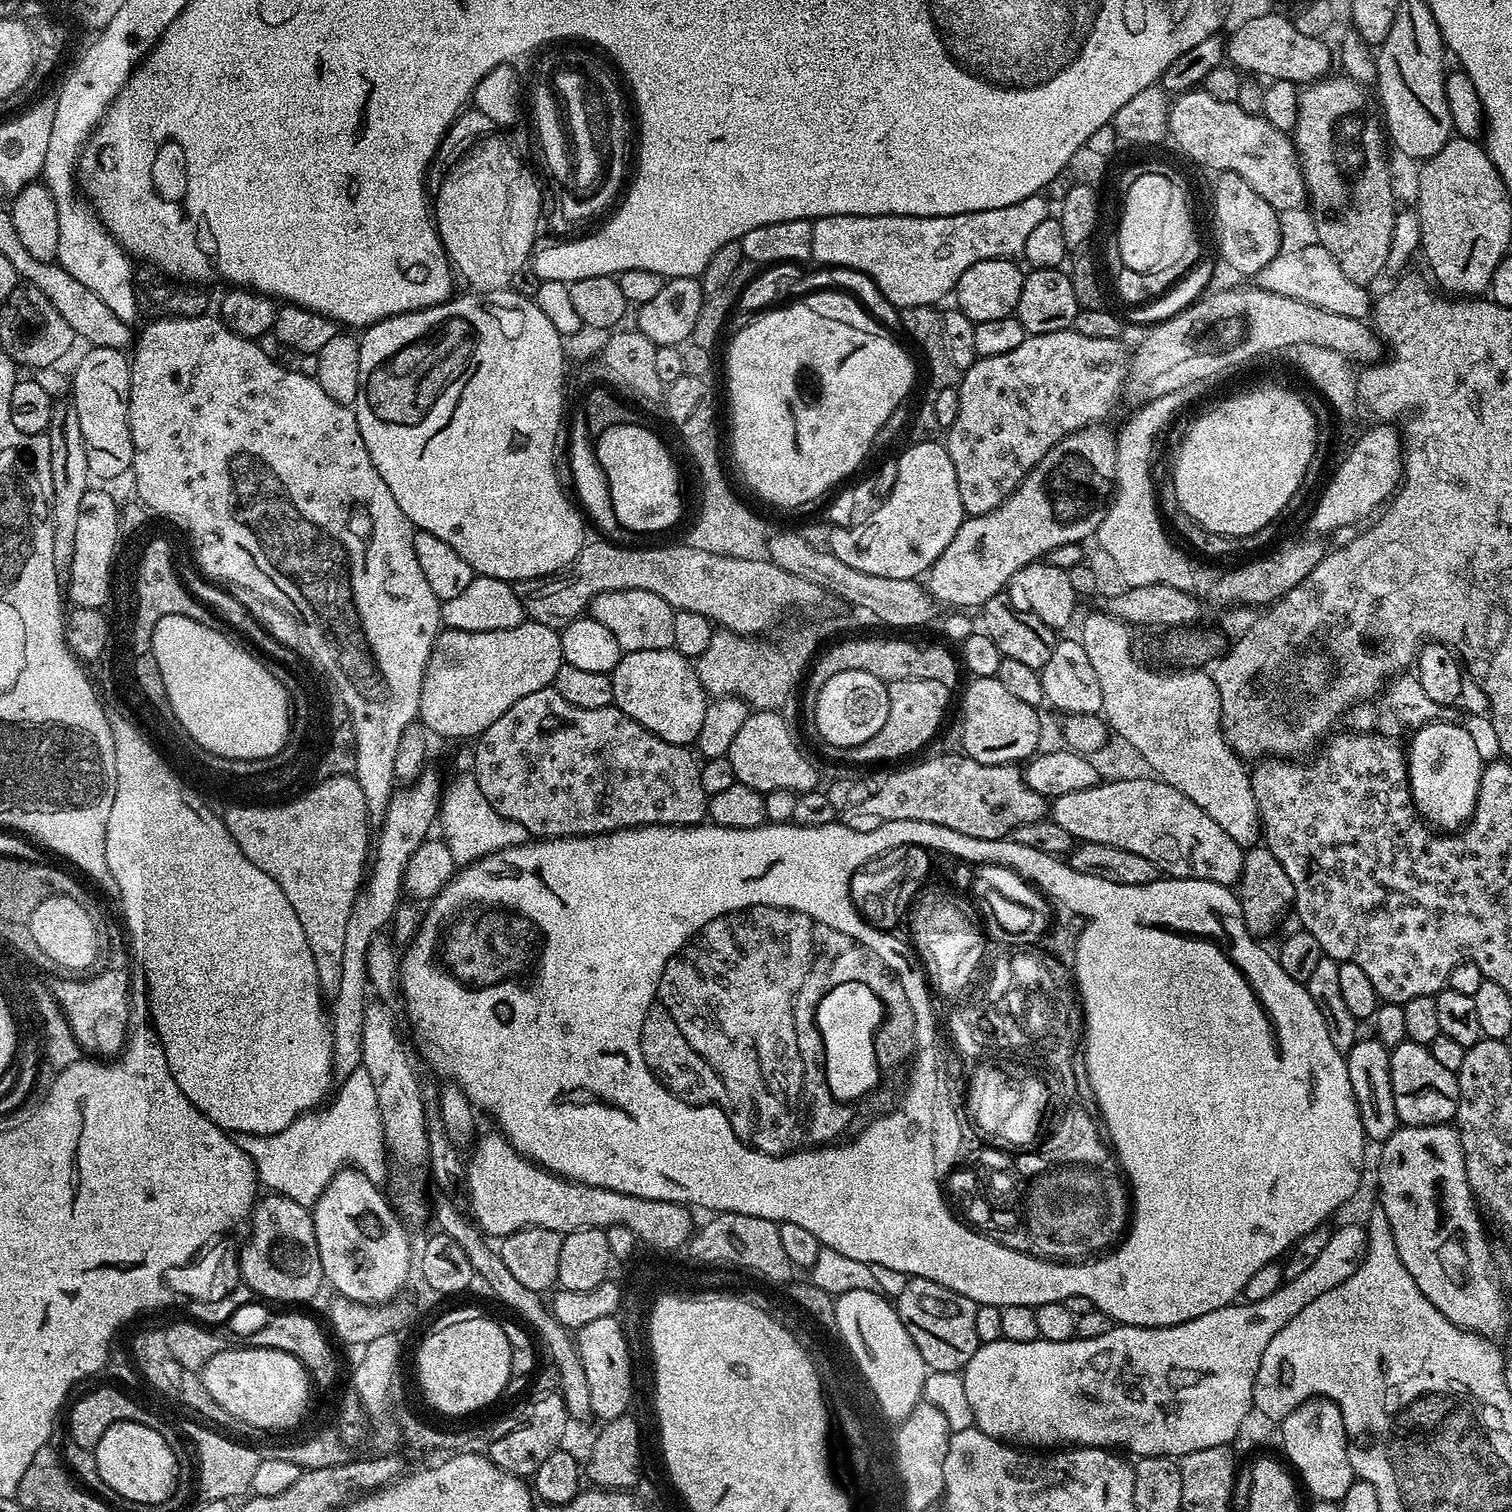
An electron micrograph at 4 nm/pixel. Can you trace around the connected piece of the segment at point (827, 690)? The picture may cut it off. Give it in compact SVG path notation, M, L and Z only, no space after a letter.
M842 670L840 674L834 674L832 678L827 679L822 690L818 690L816 699L817 730L825 742L832 746L842 748L862 746L862 742L870 742L870 738L874 738L874 734L878 734L878 730L882 730L882 726L886 722L887 709L888 690L885 681L874 678L874 674L870 674L866 670Z

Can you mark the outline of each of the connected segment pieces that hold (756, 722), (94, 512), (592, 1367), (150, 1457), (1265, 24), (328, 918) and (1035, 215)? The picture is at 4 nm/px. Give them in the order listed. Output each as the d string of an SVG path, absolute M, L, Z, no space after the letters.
M756 710L742 722L734 742L730 742L728 761L734 766L734 774L739 783L759 792L788 790L794 793L810 792L817 787L816 768L804 757L802 749L796 745L786 721L776 710Z
M90 490L82 498L82 508L78 514L78 528L74 530L74 554L72 565L66 577L66 596L77 608L105 607L108 595L114 587L113 565L116 559L112 540L115 540L116 510L118 504L112 501L108 492Z
M616 1316L586 1322L575 1333L576 1349L580 1351L582 1370L586 1370L586 1383L590 1386L591 1415L607 1422L625 1415L632 1400L632 1356L628 1353L628 1340Z
M117 1420L104 1431L94 1449L102 1482L129 1505L167 1500L176 1484L177 1453L170 1450L157 1428L136 1420Z
M1272 11L1266 16L1249 20L1241 28L1231 31L1226 42L1226 56L1233 67L1246 74L1268 80L1290 81L1298 86L1323 79L1334 64L1334 54L1321 37L1299 33L1291 17Z
M355 775L330 776L319 782L321 784L317 788L310 789L305 796L289 804L276 804L273 808L232 808L228 813L223 813L222 819L242 854L254 862L258 870L268 874L278 884L282 894L286 894L286 902L290 902L294 914L298 914L298 922L302 924L316 963L317 976L336 978L342 966L347 916L361 885L360 874L366 866L364 858L366 856L367 859L370 850L370 817L366 794L362 794L362 786L358 786Z
M1037 194L1030 198L1022 198L1022 202L1014 202L1010 206L1002 206L998 210L978 210L970 214L954 214L953 216L827 216L826 218L818 218L812 221L812 229L814 230L814 246L812 247L812 260L820 266L831 266L834 268L849 268L850 270L858 270L864 272L878 286L878 290L882 290L882 294L893 304L896 309L909 308L910 306L933 306L939 305L943 296L951 297L956 291L956 283L958 278L962 278L962 274L966 274L966 270L970 266L974 266L974 262L982 262L983 260L1010 260L1019 257L1024 251L1026 242L1030 239L1030 233L1042 223L1043 220L1049 219L1048 204L1044 201L1043 195Z

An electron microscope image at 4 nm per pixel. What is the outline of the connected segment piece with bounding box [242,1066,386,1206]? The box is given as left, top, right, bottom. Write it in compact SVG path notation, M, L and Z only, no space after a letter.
M362 1066L345 1075L342 1082L344 1085L332 1104L325 1103L319 1110L296 1117L286 1130L274 1136L243 1137L244 1153L256 1163L255 1179L259 1183L261 1180L269 1193L289 1196L294 1202L311 1206L332 1181L334 1174L349 1166L366 1174L373 1185L385 1183L386 1154L374 1082Z

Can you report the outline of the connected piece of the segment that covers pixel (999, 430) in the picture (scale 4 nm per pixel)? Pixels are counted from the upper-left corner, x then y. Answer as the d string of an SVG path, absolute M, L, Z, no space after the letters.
M1071 330L1042 334L1041 336L1029 335L1017 346L1010 350L1010 354L998 354L997 356L982 356L976 359L969 368L963 369L958 394L958 418L946 429L946 447L950 454L950 462L954 462L954 474L958 478L958 498L962 498L965 517L981 516L990 510L994 510L1010 493L1026 478L1026 474L1050 449L1062 438L1066 438L1075 432L1081 432L1083 428L1099 425L1112 412L1116 399L1122 396L1126 388L1128 378L1128 366L1130 363L1129 349L1124 349L1125 341L1114 338L1086 338L1086 334L1078 334Z

